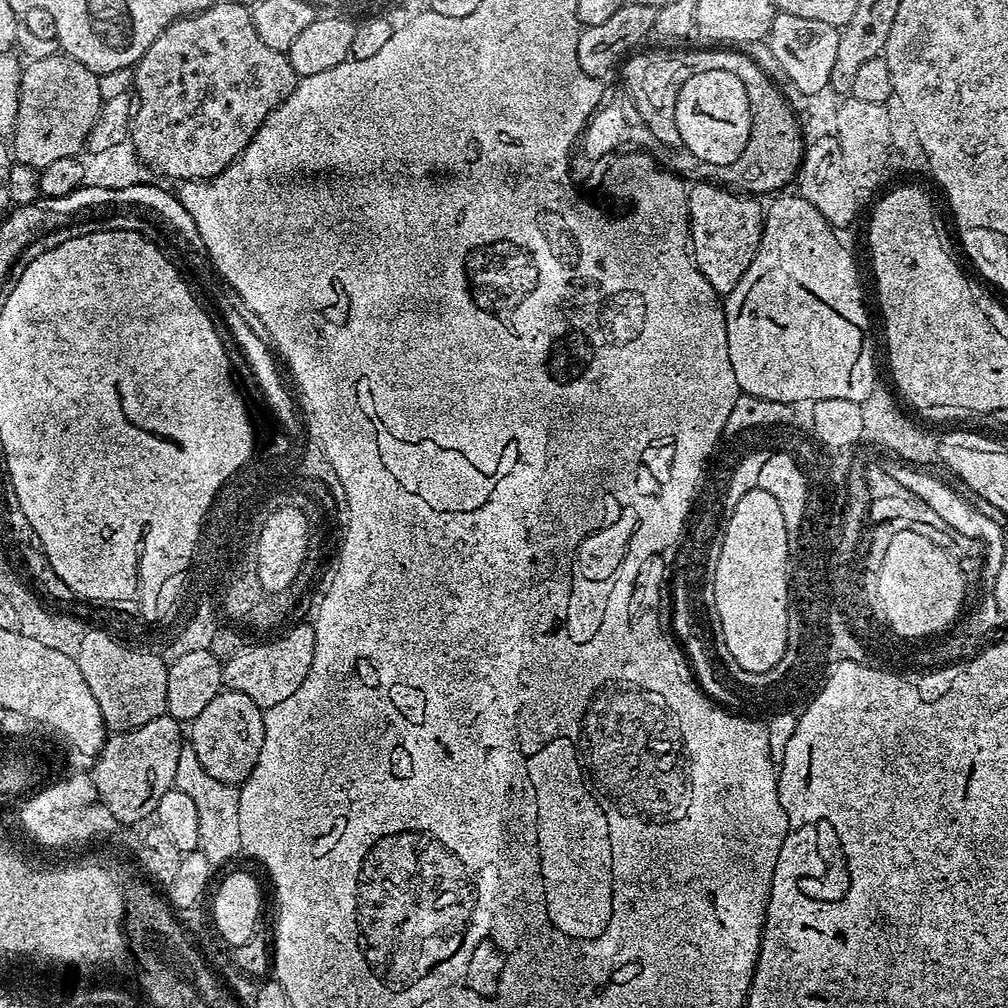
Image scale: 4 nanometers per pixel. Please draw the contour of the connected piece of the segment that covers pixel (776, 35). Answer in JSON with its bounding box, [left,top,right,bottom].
[766,11,840,95]

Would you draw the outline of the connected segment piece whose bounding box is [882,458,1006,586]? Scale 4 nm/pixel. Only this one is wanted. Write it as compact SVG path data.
M888 458L883 461L883 468L887 474L904 486L906 490L910 490L910 494L918 494L918 498L922 498L922 502L926 502L930 506L930 510L934 510L934 514L941 516L946 526L956 534L965 532L968 536L980 540L980 544L984 547L984 580L985 585L991 586L998 575L1001 567L1003 552L1006 549L1004 543L1004 532L1000 529L1001 521L995 515L989 514L983 507L977 506L971 499L963 500L954 489L948 484L943 484L936 476L931 476L931 471L921 470L919 467L913 466L907 462L901 462L896 458Z

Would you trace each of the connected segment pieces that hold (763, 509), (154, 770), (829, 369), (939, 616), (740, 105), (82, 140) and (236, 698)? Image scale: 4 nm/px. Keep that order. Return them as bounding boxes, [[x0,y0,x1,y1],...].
[[712,488,790,674],[94,714,186,826],[724,194,878,406],[878,526,964,637],[676,70,751,166],[10,54,100,170],[190,690,264,785]]

